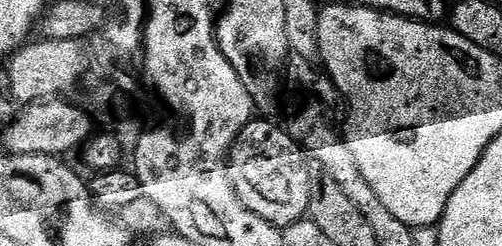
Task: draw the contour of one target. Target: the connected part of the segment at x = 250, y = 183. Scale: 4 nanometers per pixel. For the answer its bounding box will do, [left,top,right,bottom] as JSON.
[229,119,313,230]

